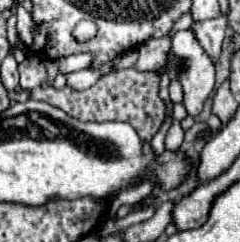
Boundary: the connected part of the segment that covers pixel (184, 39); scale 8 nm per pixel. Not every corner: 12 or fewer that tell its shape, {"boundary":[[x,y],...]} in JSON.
{"boundary":[[190,28],[172,54],[194,118],[214,90],[214,64]]}

